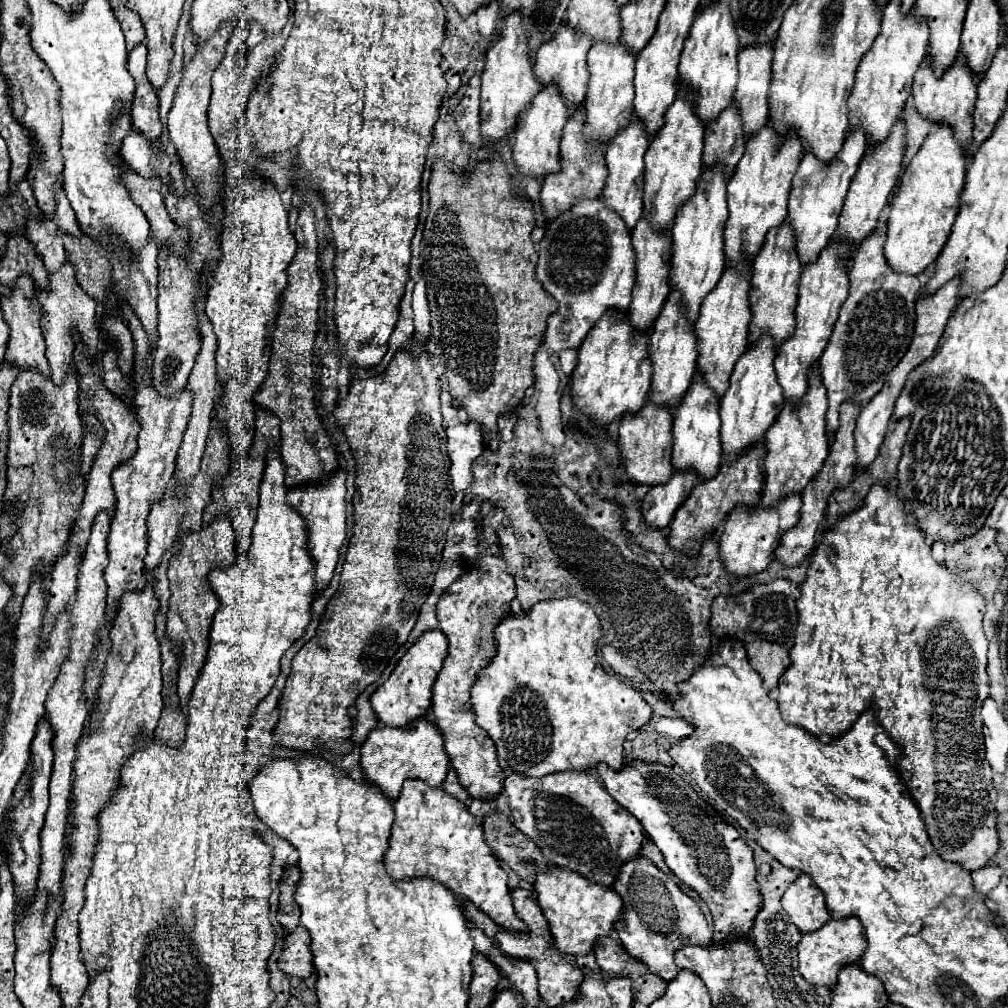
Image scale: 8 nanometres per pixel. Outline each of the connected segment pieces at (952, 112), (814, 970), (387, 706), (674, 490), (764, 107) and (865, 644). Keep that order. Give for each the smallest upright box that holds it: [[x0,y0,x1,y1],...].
[[912,56,976,150],[798,916,864,988],[370,628,448,726],[642,470,698,528],[734,42,772,136],[778,482,1000,872]]

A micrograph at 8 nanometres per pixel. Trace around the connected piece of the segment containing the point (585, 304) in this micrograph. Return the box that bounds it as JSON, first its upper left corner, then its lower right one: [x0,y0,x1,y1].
[536,196,634,352]

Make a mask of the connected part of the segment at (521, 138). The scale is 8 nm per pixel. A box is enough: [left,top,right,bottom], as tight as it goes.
[514,84,568,176]

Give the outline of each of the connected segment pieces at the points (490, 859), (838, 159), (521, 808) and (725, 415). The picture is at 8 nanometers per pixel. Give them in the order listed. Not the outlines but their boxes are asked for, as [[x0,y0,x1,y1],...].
[[384,778,526,932],[788,130,866,264],[504,770,644,886],[720,334,784,458]]

